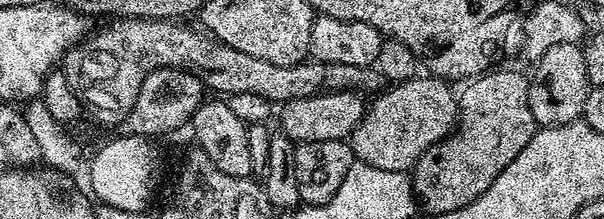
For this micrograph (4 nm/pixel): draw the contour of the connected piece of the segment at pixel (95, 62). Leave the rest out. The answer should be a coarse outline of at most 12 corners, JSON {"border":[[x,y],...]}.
{"border":[[113,18],[62,60],[100,123],[192,72],[273,105],[382,87],[372,67],[270,65],[175,19]]}

